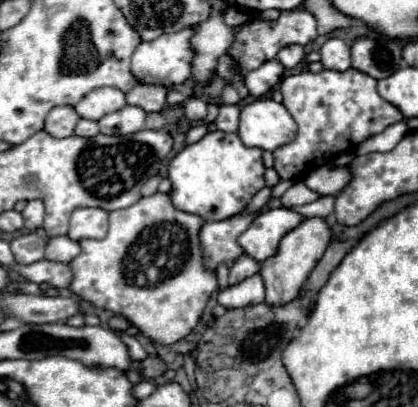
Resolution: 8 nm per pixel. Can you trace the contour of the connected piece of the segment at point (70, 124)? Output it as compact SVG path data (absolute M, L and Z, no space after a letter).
M53 107L45 119L45 131L53 137L69 137L77 125L79 115L73 107Z

